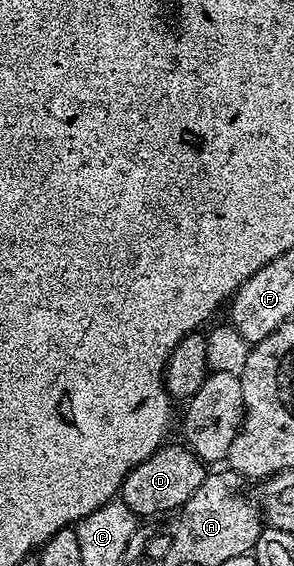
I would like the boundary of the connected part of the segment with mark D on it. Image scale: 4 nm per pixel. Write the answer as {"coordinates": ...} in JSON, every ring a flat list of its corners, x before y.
{"coordinates":[[163,444,147,460,143,460,131,470,123,480,119,491,119,500,136,516,142,514,165,514,168,510,180,511,191,492,203,484,207,473,206,463,196,453,184,450,181,446]]}

